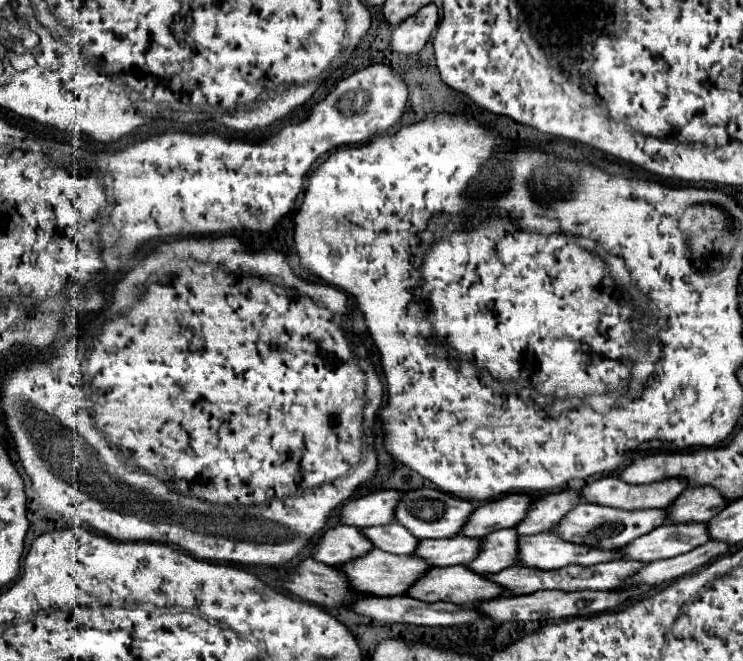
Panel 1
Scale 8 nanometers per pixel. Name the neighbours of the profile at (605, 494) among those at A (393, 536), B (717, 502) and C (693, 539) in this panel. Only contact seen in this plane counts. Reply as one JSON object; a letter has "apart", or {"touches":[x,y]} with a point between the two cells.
{"A":"apart","B":{"touches":[679,495]},"C":"apart"}

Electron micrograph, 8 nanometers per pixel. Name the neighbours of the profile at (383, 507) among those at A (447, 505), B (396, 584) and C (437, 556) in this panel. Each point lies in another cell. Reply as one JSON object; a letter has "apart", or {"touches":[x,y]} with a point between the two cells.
{"A":{"touches":[397,505]},"B":"apart","C":"apart"}

